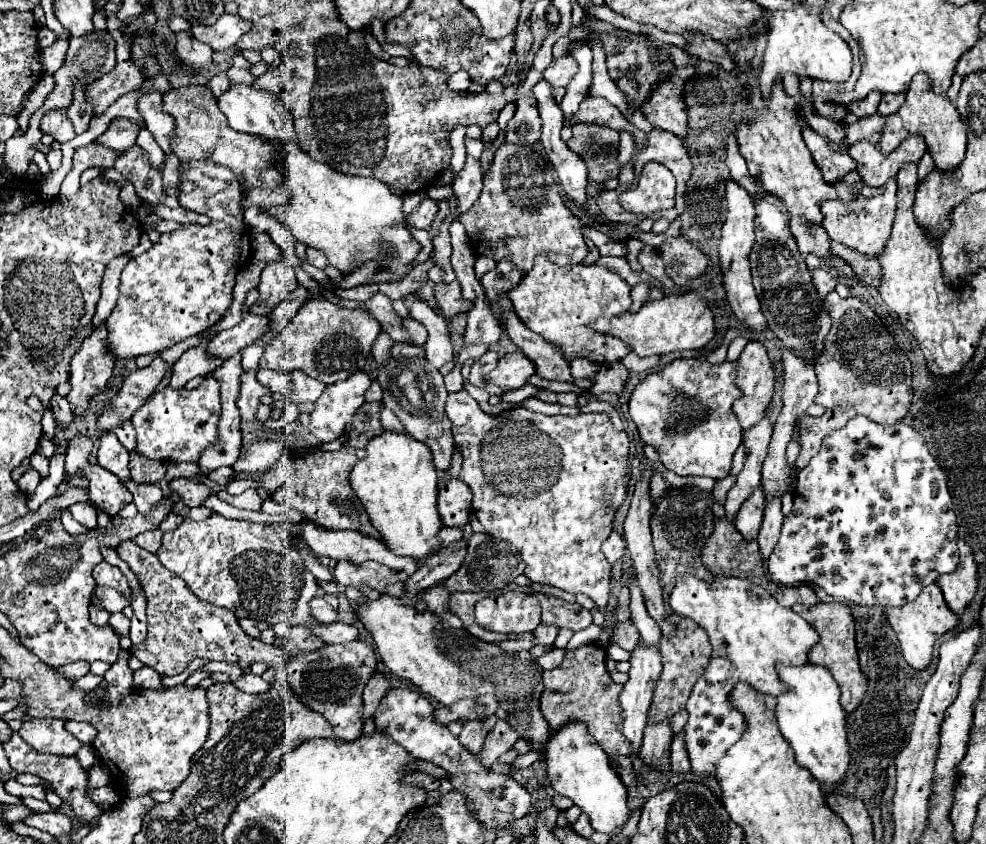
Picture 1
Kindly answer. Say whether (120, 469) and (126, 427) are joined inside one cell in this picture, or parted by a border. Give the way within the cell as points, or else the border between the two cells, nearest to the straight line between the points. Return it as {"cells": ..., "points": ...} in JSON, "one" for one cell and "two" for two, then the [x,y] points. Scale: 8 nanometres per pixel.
{"cells":"two","points":[[112,431],[115,434],[115,436],[117,436],[118,440],[120,440],[121,444],[123,444],[123,446],[129,451],[129,453]]}

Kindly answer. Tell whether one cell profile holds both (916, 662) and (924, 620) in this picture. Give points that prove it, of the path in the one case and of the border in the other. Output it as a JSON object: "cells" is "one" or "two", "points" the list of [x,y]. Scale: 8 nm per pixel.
{"cells":"one","points":[[921,641]]}

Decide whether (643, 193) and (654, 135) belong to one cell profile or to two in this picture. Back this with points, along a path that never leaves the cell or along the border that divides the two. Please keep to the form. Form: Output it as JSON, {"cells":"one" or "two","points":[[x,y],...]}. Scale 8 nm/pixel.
{"cells":"two","points":[[642,170],[644,164],[647,164],[651,161],[656,161],[666,166],[668,170],[671,170],[673,174],[673,179],[675,179]]}

